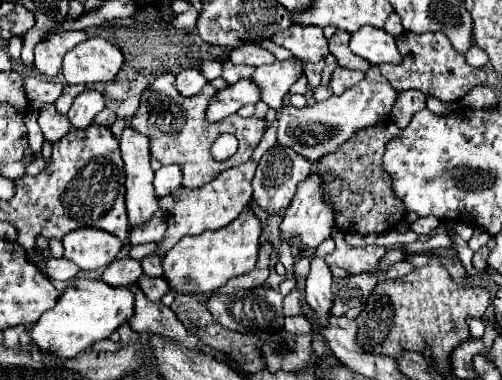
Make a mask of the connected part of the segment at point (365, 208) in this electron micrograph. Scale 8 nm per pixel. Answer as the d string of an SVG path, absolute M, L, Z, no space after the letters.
M382 121L374 129L366 129L366 133L358 133L354 141L348 141L338 149L338 153L330 153L330 157L322 157L318 161L318 173L324 177L324 195L328 203L338 211L336 213L336 227L344 233L386 233L400 225L404 219L406 205L398 201L396 193L392 191L390 175L382 167L382 157L386 151L388 141L400 135L400 129L394 121Z

